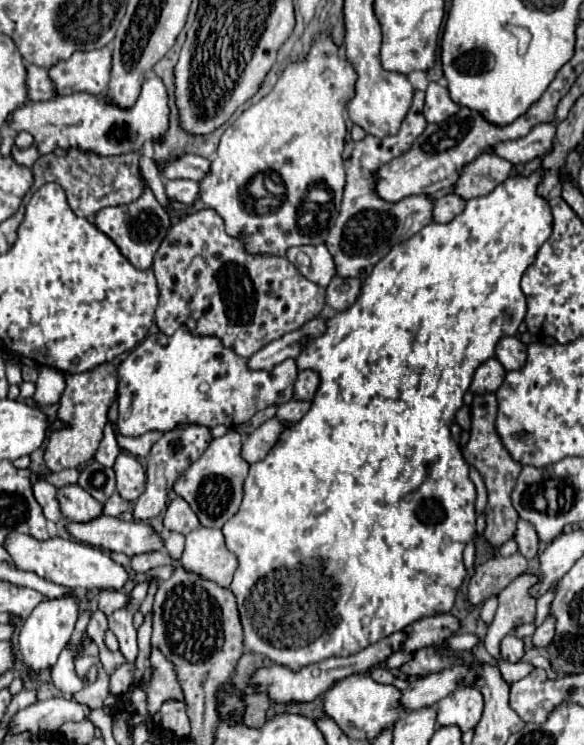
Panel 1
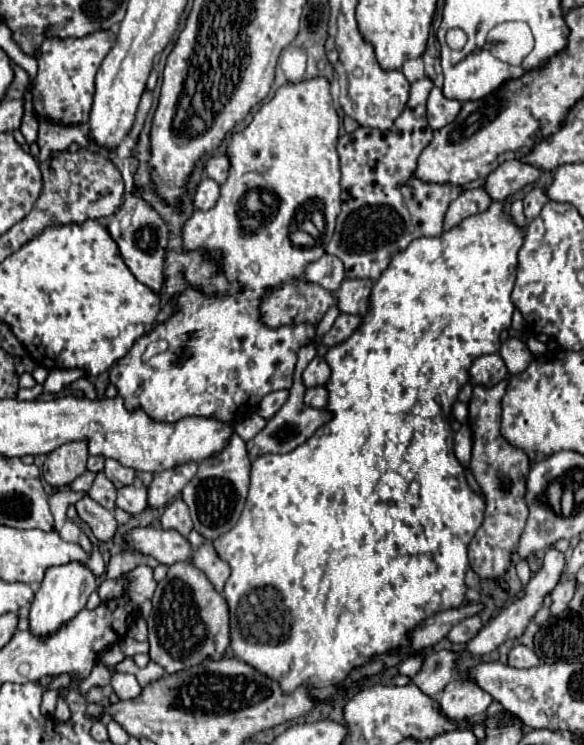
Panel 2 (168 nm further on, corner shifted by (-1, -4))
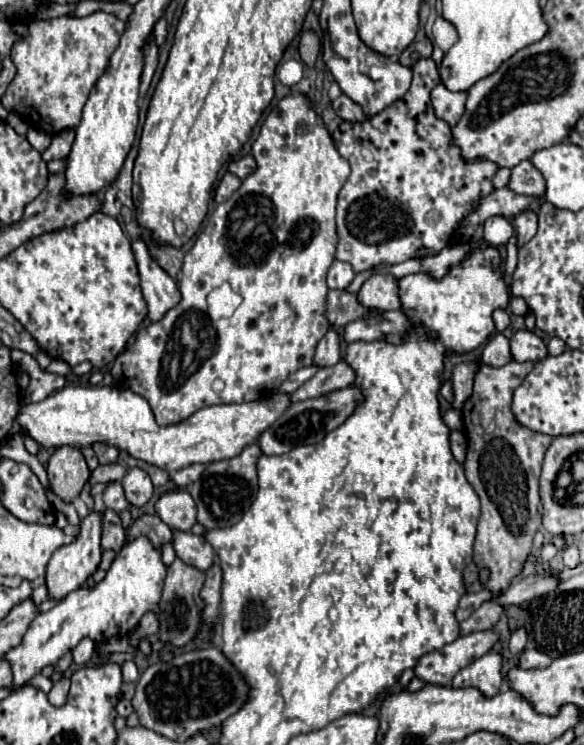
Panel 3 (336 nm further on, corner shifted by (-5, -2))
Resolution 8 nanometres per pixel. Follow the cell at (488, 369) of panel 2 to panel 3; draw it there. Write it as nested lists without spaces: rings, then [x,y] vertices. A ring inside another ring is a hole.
[[[494,335],[486,345],[484,345],[484,351],[482,351],[482,363],[484,365],[490,365],[490,367],[504,367],[506,363],[510,363],[512,357],[510,357],[510,345],[508,345],[508,339],[504,335]]]

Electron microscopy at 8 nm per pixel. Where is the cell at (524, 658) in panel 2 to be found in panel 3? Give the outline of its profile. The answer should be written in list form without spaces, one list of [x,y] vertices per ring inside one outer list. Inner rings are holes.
[[[524,649],[520,653],[520,667],[522,669],[542,669],[542,667],[548,667],[550,663],[550,657],[536,651],[536,649]]]

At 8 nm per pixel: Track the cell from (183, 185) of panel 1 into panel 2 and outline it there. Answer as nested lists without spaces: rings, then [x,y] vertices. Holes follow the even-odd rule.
[[[210,177],[202,179],[202,183],[198,185],[198,191],[196,191],[196,197],[194,197],[194,203],[196,203],[196,209],[200,211],[208,211],[216,205],[220,197],[220,183],[212,181]]]

